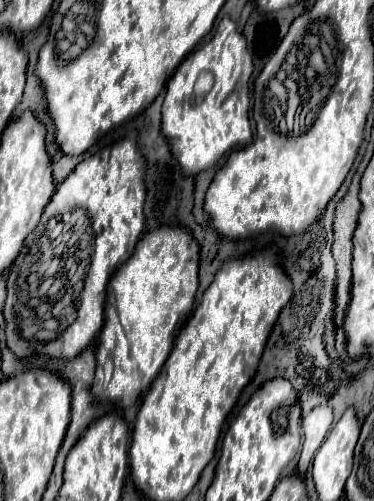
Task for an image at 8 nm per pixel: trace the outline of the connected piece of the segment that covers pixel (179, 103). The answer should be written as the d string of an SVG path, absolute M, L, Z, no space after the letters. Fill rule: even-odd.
M220 20L216 34L212 40L200 50L186 56L186 60L178 66L166 86L166 98L162 104L162 134L166 136L174 158L180 168L188 176L196 176L204 172L234 146L252 142L252 128L248 118L248 80L252 74L252 56L246 50L246 40L242 32L236 28L234 20ZM200 72L212 72L214 86L204 96L202 102L194 104L194 82ZM232 118L236 118L236 132L226 132L226 126L232 126Z

